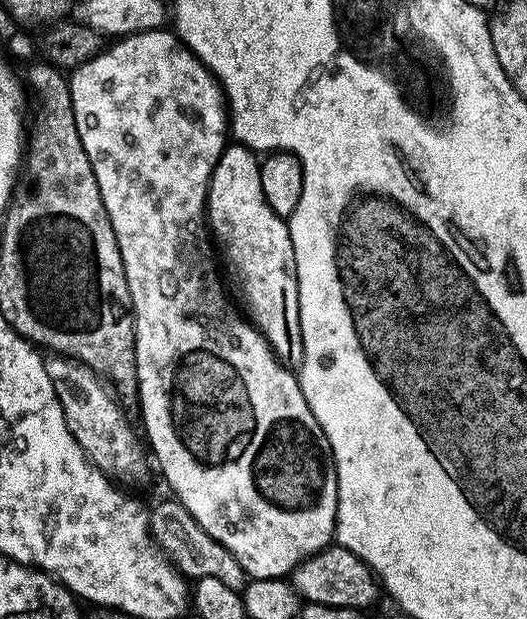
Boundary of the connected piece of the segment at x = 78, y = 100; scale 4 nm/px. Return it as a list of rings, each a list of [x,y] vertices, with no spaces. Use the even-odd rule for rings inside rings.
[[[163,28],[128,34],[111,42],[114,43],[111,46],[109,43],[92,60],[80,64],[69,75],[68,81],[72,96],[72,112],[76,116],[76,132],[80,132],[80,144],[84,144],[84,152],[88,152],[88,160],[92,164],[92,172],[96,176],[96,184],[100,188],[104,208],[112,224],[112,232],[116,232],[116,244],[120,248],[124,276],[128,280],[128,292],[132,296],[138,376],[136,402],[137,405],[142,405],[143,427],[141,426],[141,429],[144,431],[148,446],[150,441],[149,449],[152,451],[153,461],[154,458],[158,461],[158,466],[162,469],[171,492],[174,493],[171,495],[182,502],[184,508],[188,508],[188,512],[204,528],[204,532],[208,532],[212,540],[220,540],[220,544],[224,544],[224,548],[228,548],[228,552],[232,552],[232,556],[240,560],[240,568],[244,568],[244,572],[251,579],[285,579],[303,560],[325,550],[335,541],[338,477],[334,467],[334,452],[316,416],[312,416],[312,408],[308,408],[304,400],[304,392],[298,383],[297,373],[279,362],[268,340],[253,322],[247,320],[241,313],[238,315],[230,307],[230,298],[222,287],[223,275],[220,273],[220,262],[216,257],[211,235],[208,233],[206,197],[214,166],[228,145],[226,99],[213,72],[178,39],[173,29]]]

